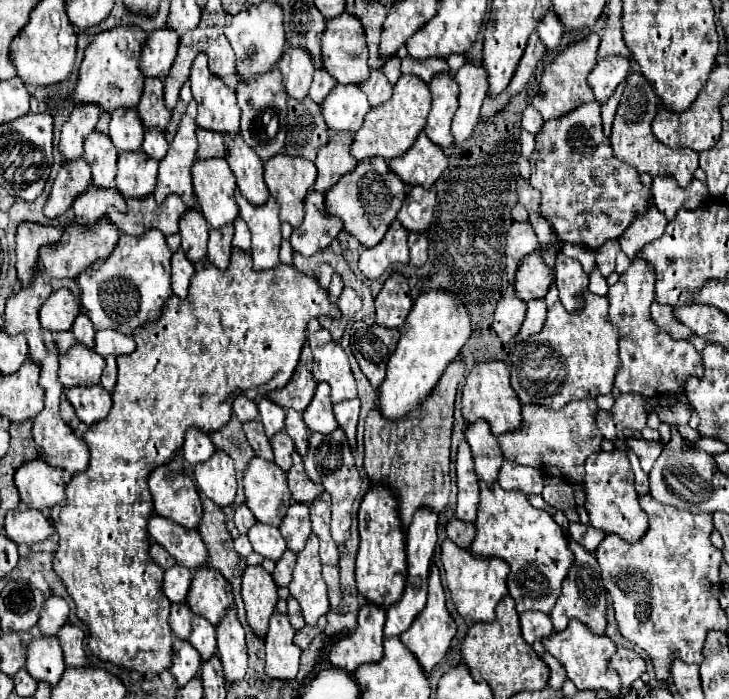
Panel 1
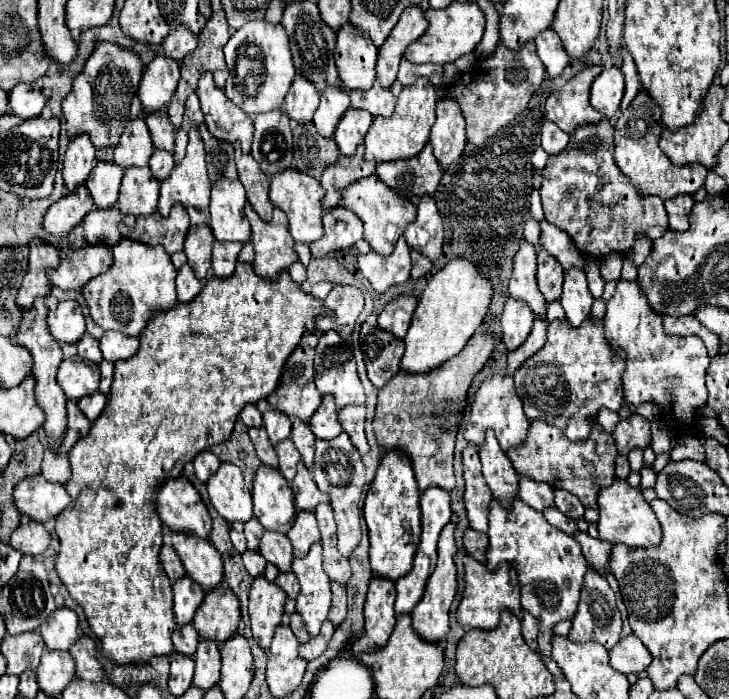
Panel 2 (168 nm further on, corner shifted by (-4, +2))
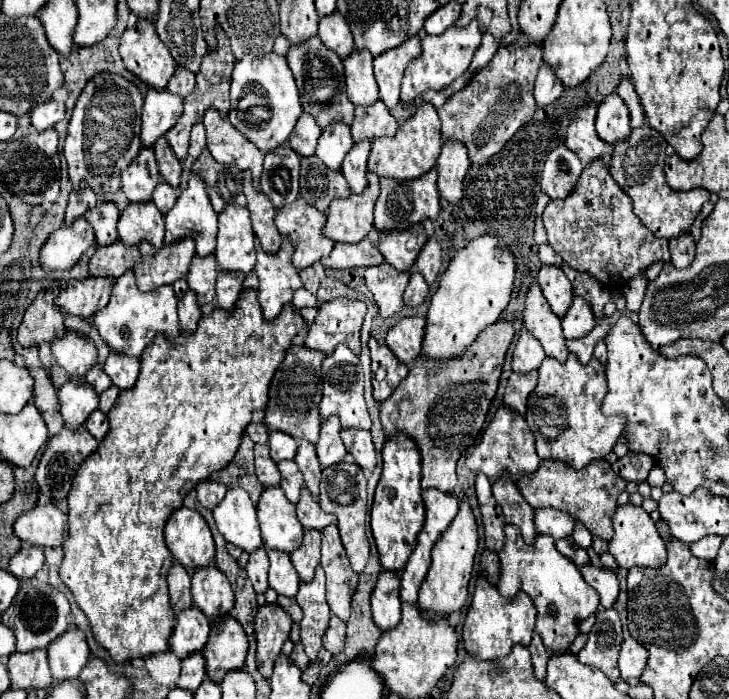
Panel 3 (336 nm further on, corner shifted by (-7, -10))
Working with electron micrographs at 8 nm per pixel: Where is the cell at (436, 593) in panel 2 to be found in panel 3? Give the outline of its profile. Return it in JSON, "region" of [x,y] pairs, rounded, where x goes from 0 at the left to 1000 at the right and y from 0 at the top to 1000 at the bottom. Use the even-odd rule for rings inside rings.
{"region":[[[632,718],[627,738],[621,741],[616,755],[605,764],[605,770],[594,781],[591,813],[575,844],[575,867],[586,884],[616,881],[619,876],[630,873],[635,867],[635,861],[641,858],[643,827],[646,827],[646,815],[649,815],[649,801],[654,793],[654,773],[657,773],[654,744],[646,732],[646,724],[641,718]]]}

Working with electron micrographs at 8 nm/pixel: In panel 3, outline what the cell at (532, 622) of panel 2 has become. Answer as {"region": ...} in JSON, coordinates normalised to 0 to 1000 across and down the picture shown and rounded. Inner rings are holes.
{"region":[[[734,907],[731,916],[728,916],[728,924],[726,924],[726,933],[728,933],[728,947],[731,947],[731,961],[734,961],[734,970],[737,973],[748,973],[750,967],[750,947],[756,941],[756,936],[748,930],[742,913]]]}

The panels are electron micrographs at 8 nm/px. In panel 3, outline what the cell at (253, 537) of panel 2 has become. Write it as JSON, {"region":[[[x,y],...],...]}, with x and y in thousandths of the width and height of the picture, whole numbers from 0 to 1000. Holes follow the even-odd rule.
{"region":[[[355,784],[353,790],[347,790],[347,795],[339,804],[339,824],[347,835],[347,844],[353,850],[364,850],[369,835],[366,835],[366,815],[369,815],[369,801],[366,801],[366,787]]]}

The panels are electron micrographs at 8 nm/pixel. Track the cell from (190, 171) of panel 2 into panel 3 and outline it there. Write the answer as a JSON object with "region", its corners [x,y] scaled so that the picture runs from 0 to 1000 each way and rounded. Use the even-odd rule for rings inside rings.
{"region":[[[270,252],[259,255],[259,266],[257,272],[248,275],[248,280],[243,283],[243,292],[232,300],[232,306],[226,309],[226,349],[240,349],[251,340],[265,340],[270,349],[270,366],[287,366],[295,361],[295,340],[298,340],[298,306],[292,303],[289,292],[287,292],[287,280],[281,275],[281,266],[276,263],[276,258],[270,258]]]}

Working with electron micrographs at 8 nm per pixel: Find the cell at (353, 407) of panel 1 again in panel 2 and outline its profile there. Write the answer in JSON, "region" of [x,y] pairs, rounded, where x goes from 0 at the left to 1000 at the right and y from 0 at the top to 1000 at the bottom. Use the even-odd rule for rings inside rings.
{"region":[[[472,581],[464,587],[464,601],[472,618],[480,624],[483,635],[491,641],[497,652],[505,649],[505,632],[499,624],[499,598],[502,598],[499,581]]]}

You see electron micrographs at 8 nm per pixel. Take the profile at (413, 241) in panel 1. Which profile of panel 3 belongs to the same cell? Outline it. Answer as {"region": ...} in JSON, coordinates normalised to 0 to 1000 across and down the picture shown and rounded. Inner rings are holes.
{"region":[[[567,389],[564,401],[561,401],[561,409],[556,415],[556,438],[575,438],[575,435],[580,435],[586,421],[588,421],[588,409],[583,406],[580,395],[575,389]]]}

